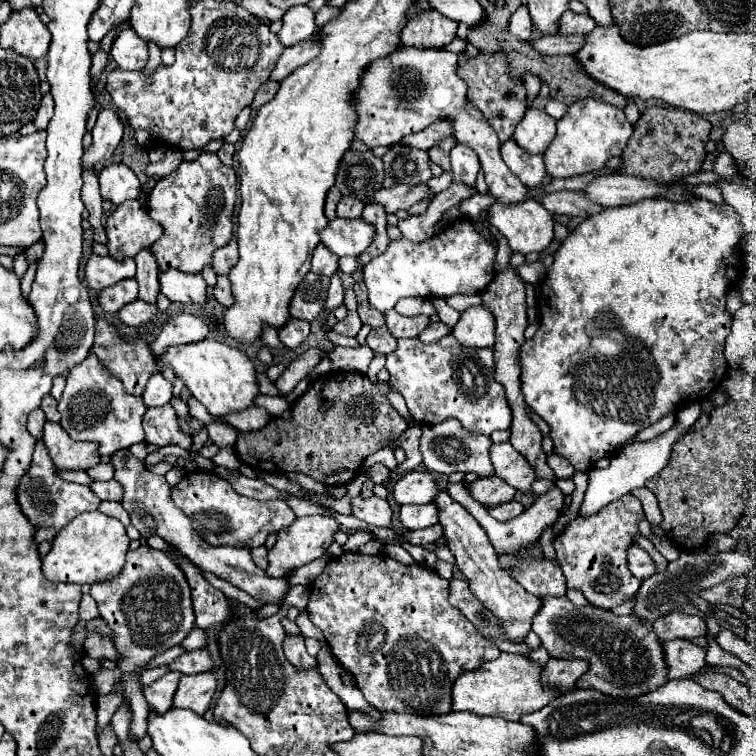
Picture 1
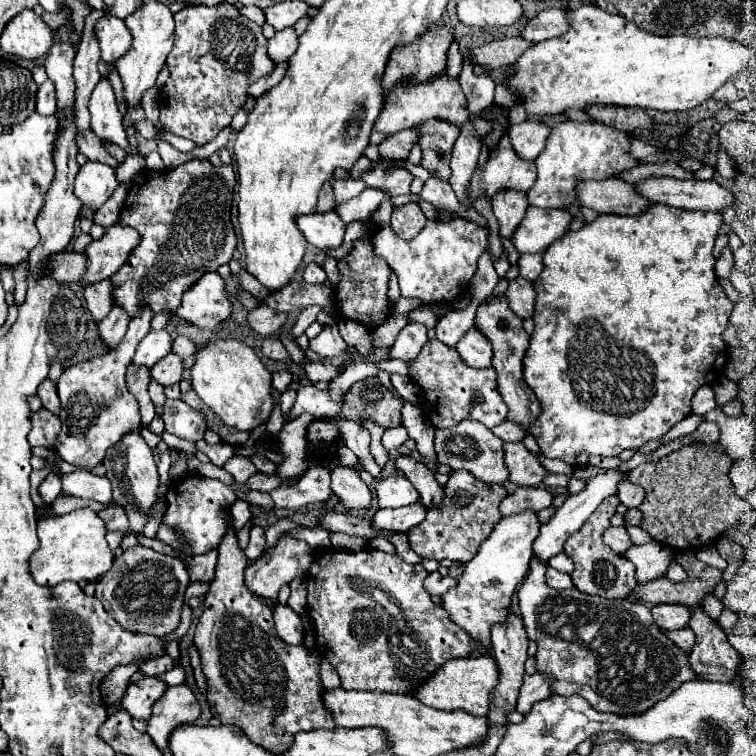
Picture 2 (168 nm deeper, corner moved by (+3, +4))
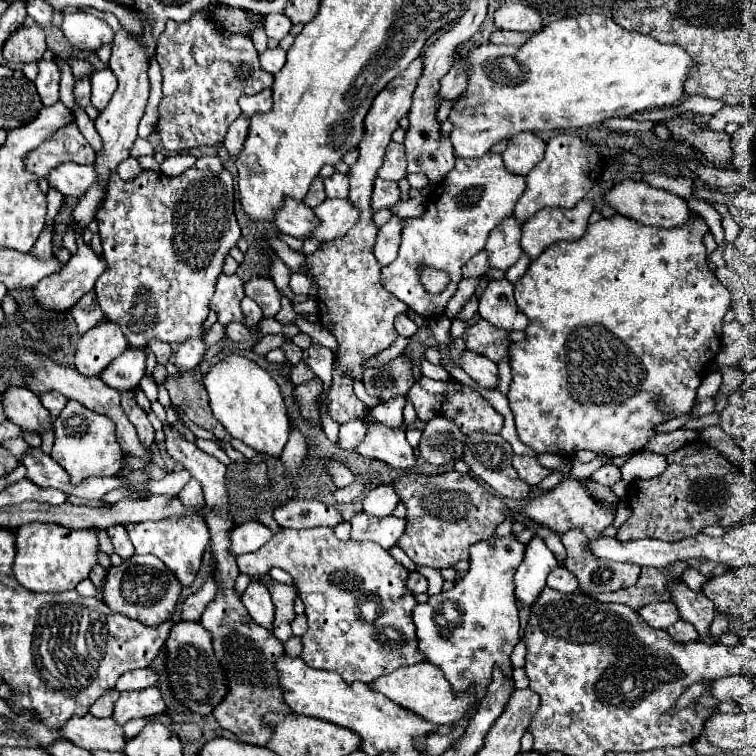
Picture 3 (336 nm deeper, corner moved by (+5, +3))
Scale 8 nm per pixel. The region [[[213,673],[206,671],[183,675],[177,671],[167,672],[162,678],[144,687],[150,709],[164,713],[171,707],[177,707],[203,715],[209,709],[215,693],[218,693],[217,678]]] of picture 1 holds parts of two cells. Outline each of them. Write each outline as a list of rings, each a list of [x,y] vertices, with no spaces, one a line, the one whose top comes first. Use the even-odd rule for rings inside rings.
[[[169,671],[162,678],[144,687],[145,698],[150,709],[164,713],[172,707],[181,676],[183,676],[181,672]]]
[[[212,671],[201,672],[200,674],[187,674],[181,676],[177,692],[173,698],[172,708],[189,709],[197,715],[203,715],[211,704],[211,699],[218,693],[217,678]]]

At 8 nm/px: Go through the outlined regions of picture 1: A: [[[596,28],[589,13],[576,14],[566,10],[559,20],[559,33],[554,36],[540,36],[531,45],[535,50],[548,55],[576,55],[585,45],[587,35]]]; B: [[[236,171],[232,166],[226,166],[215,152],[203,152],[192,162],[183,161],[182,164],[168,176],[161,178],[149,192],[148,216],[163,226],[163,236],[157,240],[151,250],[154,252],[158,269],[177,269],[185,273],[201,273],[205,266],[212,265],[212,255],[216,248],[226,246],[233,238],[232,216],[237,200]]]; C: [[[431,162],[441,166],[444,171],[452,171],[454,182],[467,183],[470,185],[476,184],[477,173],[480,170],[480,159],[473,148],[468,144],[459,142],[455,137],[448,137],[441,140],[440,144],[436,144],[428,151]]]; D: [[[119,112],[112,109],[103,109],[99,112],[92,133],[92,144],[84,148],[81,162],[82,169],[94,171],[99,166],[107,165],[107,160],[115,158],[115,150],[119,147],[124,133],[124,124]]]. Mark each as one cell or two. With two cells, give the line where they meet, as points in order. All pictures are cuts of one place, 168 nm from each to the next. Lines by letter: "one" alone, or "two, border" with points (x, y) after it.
A: two, border (559, 33), (581, 33), (586, 35)
B: one
C: two, border (457, 140), (449, 151), (449, 163), (452, 170)
D: one

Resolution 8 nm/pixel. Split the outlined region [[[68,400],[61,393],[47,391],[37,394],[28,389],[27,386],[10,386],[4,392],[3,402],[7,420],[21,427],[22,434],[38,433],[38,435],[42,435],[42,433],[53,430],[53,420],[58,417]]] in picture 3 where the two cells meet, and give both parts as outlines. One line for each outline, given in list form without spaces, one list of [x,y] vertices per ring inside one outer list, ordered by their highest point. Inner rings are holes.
[[[10,386],[7,391],[4,392],[3,402],[7,420],[21,427],[22,434],[38,433],[38,435],[42,435],[42,433],[48,433],[48,431],[53,430],[54,419],[52,415],[44,408],[38,394],[28,389],[27,386]]]
[[[47,391],[45,393],[39,393],[38,397],[44,408],[46,408],[53,419],[58,417],[64,406],[66,405],[67,399],[61,393]]]

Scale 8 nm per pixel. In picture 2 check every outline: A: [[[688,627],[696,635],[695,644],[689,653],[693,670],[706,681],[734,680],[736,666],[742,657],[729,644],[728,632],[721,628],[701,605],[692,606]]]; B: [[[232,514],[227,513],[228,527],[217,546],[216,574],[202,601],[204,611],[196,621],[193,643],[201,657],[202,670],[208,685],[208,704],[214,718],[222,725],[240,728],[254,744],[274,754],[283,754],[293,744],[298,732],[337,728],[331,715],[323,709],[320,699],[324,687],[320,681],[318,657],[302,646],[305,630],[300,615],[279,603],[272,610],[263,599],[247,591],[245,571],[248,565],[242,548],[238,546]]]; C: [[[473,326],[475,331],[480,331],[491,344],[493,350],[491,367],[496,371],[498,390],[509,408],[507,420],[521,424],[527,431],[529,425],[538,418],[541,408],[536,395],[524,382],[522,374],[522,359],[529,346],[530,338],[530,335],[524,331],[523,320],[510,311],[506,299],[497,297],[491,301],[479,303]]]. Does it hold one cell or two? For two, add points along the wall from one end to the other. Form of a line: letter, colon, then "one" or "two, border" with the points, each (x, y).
A: one
B: two, border (273, 610), (271, 612), (272, 620), (277, 635), (287, 643), (301, 645)
C: one

